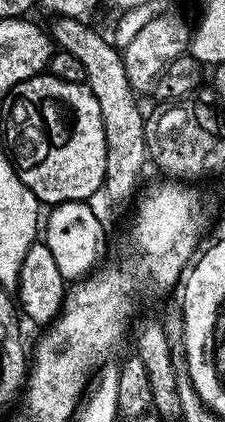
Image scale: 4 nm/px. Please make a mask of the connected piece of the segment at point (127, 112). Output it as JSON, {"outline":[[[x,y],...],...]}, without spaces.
{"outline":[[[56,16],[54,21],[55,26],[50,26],[49,29],[52,42],[62,52],[75,56],[81,62],[81,67],[85,67],[85,84],[101,107],[106,137],[106,179],[103,193],[117,205],[123,205],[128,200],[129,203],[138,192],[137,185],[148,156],[145,115],[139,109],[137,95],[125,74],[122,54],[108,38],[106,40],[97,30],[90,29],[86,20]]]}

